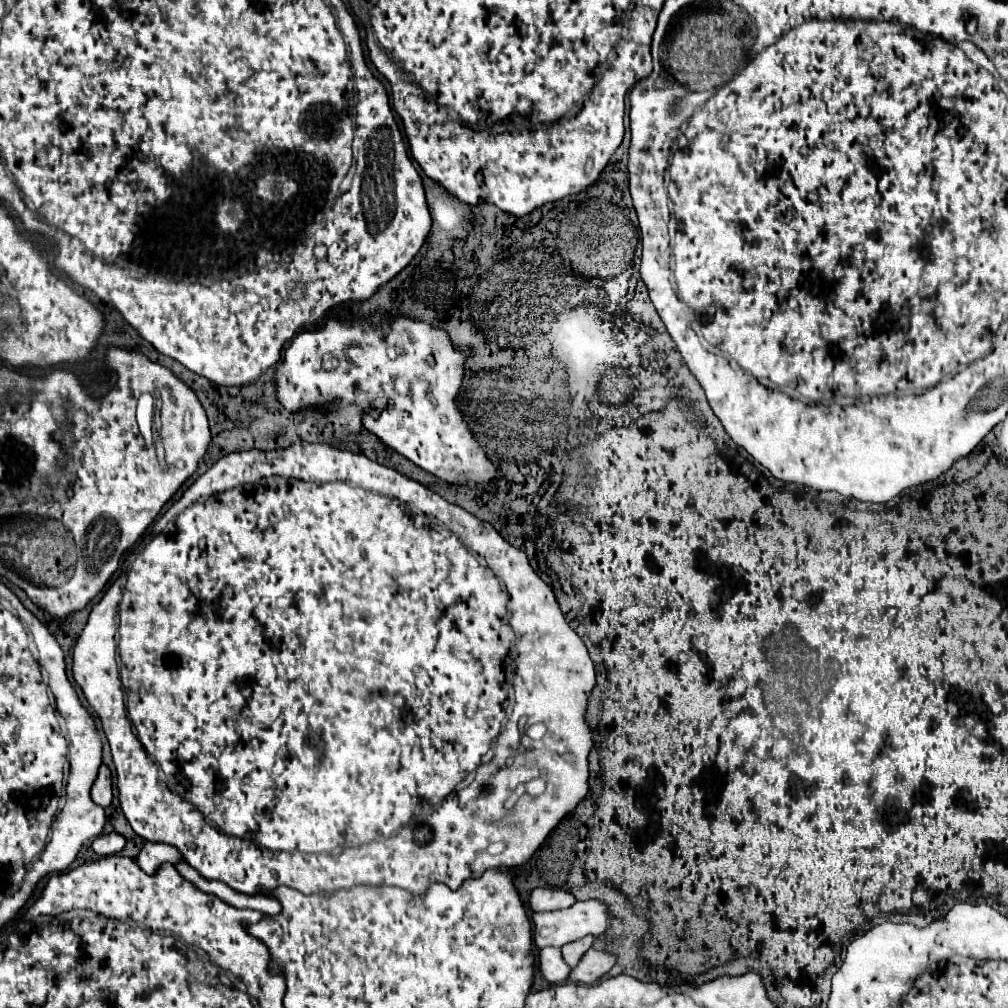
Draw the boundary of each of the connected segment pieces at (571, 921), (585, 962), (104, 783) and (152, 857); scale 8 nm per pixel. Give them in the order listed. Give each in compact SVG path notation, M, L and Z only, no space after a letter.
M582 900L582 902L576 902L574 906L570 908L564 908L564 910L556 910L556 912L536 912L532 916L532 922L534 922L534 944L538 948L546 948L546 946L564 946L572 940L580 940L584 936L602 936L608 926L610 926L610 920L612 920L612 914L608 910L608 906L600 900Z
M590 948L584 954L584 958L578 962L578 966L572 968L570 980L578 984L594 984L604 974L608 974L614 964L616 964L616 954L608 954L608 952Z
M102 764L98 770L98 778L92 786L92 800L102 808L108 808L112 802L112 778L106 764Z
M146 842L144 848L140 850L136 862L138 866L146 872L146 874L156 874L156 870L164 864L164 862L170 862L170 864L178 864L182 862L182 854L178 848L174 846L168 846L168 844L156 844L156 842Z

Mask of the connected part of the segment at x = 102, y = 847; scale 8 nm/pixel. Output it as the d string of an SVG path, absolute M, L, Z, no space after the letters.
M112 832L112 834L102 834L92 842L92 850L98 856L114 856L124 848L124 836Z

